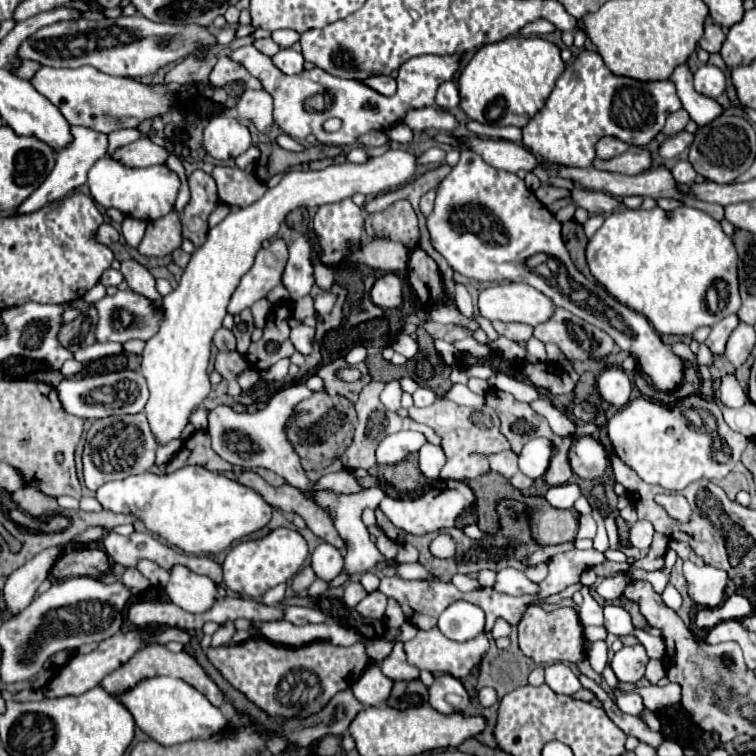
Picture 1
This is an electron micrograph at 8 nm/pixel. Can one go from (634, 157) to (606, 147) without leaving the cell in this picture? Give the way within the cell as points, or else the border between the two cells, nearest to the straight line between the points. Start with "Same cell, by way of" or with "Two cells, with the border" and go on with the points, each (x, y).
Two cells, with the border (596, 157), (604, 159), (614, 158), (615, 156), (618, 156), (619, 154), (626, 152), (630, 148), (630, 145)

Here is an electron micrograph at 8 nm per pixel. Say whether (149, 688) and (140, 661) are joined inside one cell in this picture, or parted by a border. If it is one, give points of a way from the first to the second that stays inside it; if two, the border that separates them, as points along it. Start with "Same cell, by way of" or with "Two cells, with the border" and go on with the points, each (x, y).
Two cells, with the border (116, 695), (130, 690), (133, 686), (137, 685), (137, 682), (145, 678), (169, 675), (184, 680), (187, 684), (201, 692), (213, 706), (223, 708)

